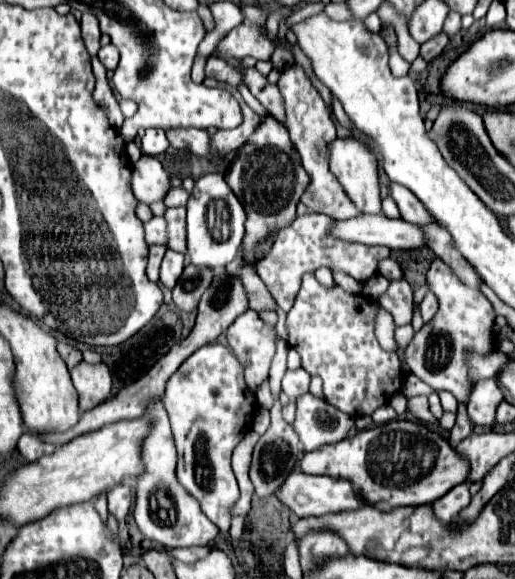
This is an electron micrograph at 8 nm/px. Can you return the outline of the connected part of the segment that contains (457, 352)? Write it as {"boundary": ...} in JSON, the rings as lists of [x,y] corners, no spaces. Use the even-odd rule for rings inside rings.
{"boundary":[[[435,258],[431,262],[431,268],[427,272],[427,286],[437,296],[439,310],[433,320],[427,322],[413,336],[405,350],[405,360],[411,372],[419,380],[429,384],[435,392],[447,390],[459,402],[465,402],[471,394],[471,384],[465,366],[465,350],[475,350],[479,354],[489,354],[493,350],[495,310],[479,290],[465,286],[457,276],[453,276],[453,270],[441,258]]]}

